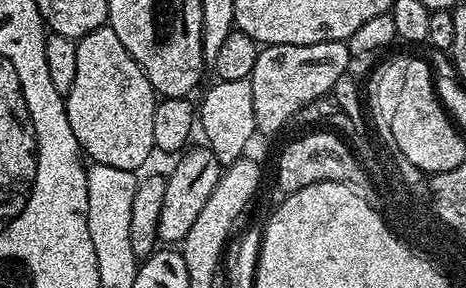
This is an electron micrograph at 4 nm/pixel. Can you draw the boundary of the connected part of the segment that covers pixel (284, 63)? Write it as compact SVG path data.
M321 41L313 45L266 44L253 65L249 80L253 89L255 129L260 136L280 134L286 123L309 101L330 96L333 85L347 74L351 51L343 41Z

